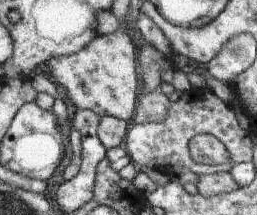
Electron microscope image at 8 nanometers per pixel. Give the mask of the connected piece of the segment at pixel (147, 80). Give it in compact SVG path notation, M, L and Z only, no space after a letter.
M151 44L138 48L137 68L139 71L141 93L152 93L159 89L162 71L169 71L173 64Z

